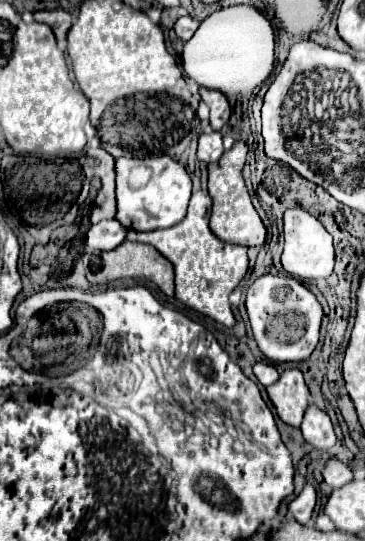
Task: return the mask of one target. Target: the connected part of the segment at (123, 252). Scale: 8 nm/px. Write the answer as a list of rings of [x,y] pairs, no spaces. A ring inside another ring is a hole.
[[[124,242],[110,252],[102,252],[100,258],[102,258],[100,270],[90,272],[90,280],[94,284],[112,282],[112,280],[120,280],[120,278],[148,278],[148,280],[154,280],[154,284],[158,284],[166,296],[174,296],[174,268],[160,252],[154,252],[154,248],[150,244]]]

